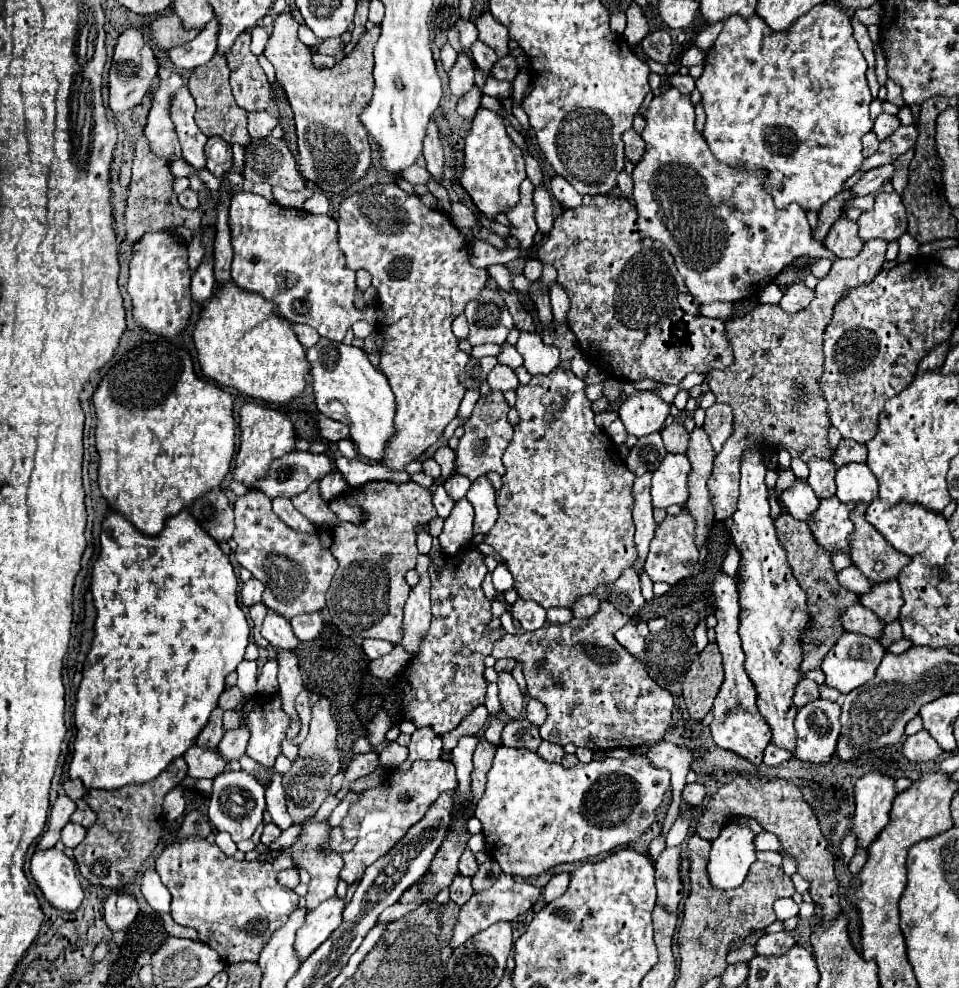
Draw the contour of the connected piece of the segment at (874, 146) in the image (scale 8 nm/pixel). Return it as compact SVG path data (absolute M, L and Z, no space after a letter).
M868 132L864 138L862 138L862 154L864 154L864 158L868 158L868 156L872 156L876 150L878 150L878 138L876 138L876 134L874 132Z

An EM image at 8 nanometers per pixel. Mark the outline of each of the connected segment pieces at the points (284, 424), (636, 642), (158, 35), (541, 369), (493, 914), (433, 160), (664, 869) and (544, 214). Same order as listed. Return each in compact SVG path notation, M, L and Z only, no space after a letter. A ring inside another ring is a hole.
M246 402L240 408L240 448L232 470L234 482L240 482L246 488L254 490L256 482L268 474L272 460L282 458L286 452L292 452L294 448L296 448L294 426L282 412L258 402Z
M628 622L626 626L622 626L622 628L616 632L616 640L618 640L632 656L638 656L638 654L644 650L644 646L646 646L644 638L636 632L636 626L634 626L632 622Z
M172 12L170 16L162 16L158 20L154 20L150 24L150 30L152 30L152 38L154 42L160 46L160 50L168 50L172 46L178 46L178 44L184 44L195 38L200 32L200 28L194 30L186 30L182 24L180 24L180 18Z
M520 332L518 344L516 344L518 352L524 356L524 368L536 376L536 374L550 374L560 358L558 358L558 350L552 346L546 346L540 338L540 334L530 334L530 332Z
M502 874L496 880L496 884L492 884L484 892L474 892L474 896L468 900L468 904L462 906L462 910L458 914L458 922L456 922L454 932L452 932L452 940L450 940L452 948L462 946L466 940L470 940L472 936L476 936L478 932L486 930L494 922L500 922L500 920L510 922L516 916L526 914L538 902L538 898L540 898L540 888L536 888L532 884L526 884L526 882L518 882L510 874Z
M436 122L428 124L428 128L426 128L426 136L424 136L424 158L426 158L426 168L428 168L428 172L438 180L438 178L442 176L444 150L442 150L442 146L440 146Z
M680 846L664 848L658 856L656 868L656 890L658 902L664 904L668 910L676 910L682 900L682 880L680 880Z
M544 186L536 188L534 192L534 204L536 204L536 224L538 224L538 232L548 234L552 230L552 200L550 194Z

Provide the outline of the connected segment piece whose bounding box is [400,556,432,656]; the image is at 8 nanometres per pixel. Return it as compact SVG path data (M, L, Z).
M418 556L416 572L420 582L412 588L404 606L404 638L400 644L406 646L410 656L418 654L420 640L430 628L430 564L432 562L428 556Z

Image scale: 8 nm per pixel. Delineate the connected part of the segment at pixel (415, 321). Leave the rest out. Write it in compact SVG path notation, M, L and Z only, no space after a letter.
M392 182L358 190L342 200L338 214L338 240L346 254L346 264L352 270L364 268L372 276L372 286L378 290L378 308L384 312L384 318L376 322L376 330L384 336L378 370L388 378L396 396L396 438L388 444L384 464L394 470L404 470L408 462L416 460L440 440L448 422L458 414L466 392L458 376L464 372L470 356L458 348L458 338L452 334L452 320L460 316L464 306L484 288L488 272L470 264L468 244L448 214L424 206L420 196L408 194Z

